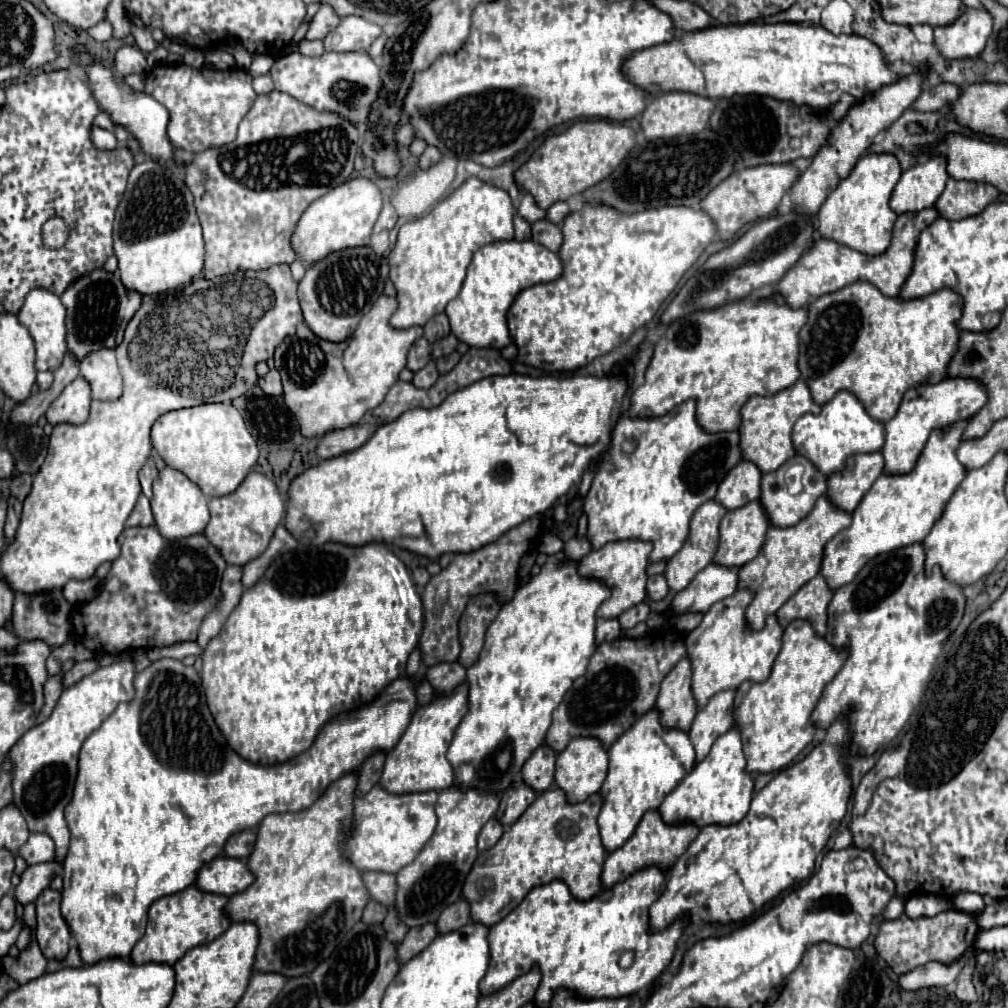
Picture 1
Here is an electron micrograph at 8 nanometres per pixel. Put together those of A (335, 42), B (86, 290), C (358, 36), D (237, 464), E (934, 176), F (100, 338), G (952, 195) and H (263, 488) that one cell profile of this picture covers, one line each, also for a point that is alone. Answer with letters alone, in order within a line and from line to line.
A C
B F
D
E
G
H

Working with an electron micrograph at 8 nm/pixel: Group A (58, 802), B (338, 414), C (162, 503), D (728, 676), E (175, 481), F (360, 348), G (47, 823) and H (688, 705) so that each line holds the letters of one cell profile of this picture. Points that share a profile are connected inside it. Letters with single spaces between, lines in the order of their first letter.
A G
B F
C E
D
H

